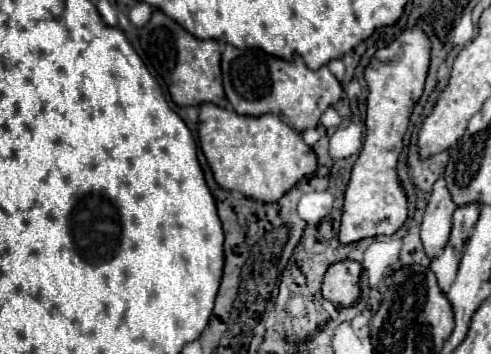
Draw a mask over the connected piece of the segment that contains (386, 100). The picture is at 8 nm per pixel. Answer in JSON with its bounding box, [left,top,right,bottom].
[340,28,430,244]

